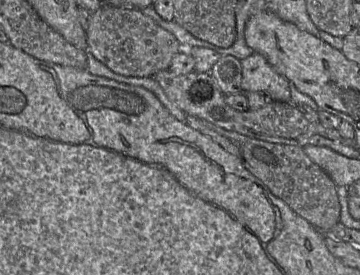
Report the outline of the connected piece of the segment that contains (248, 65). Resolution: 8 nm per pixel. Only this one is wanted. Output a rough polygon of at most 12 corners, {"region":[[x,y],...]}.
{"region":[[263,55],[241,60],[243,94],[290,101],[291,82]]}

